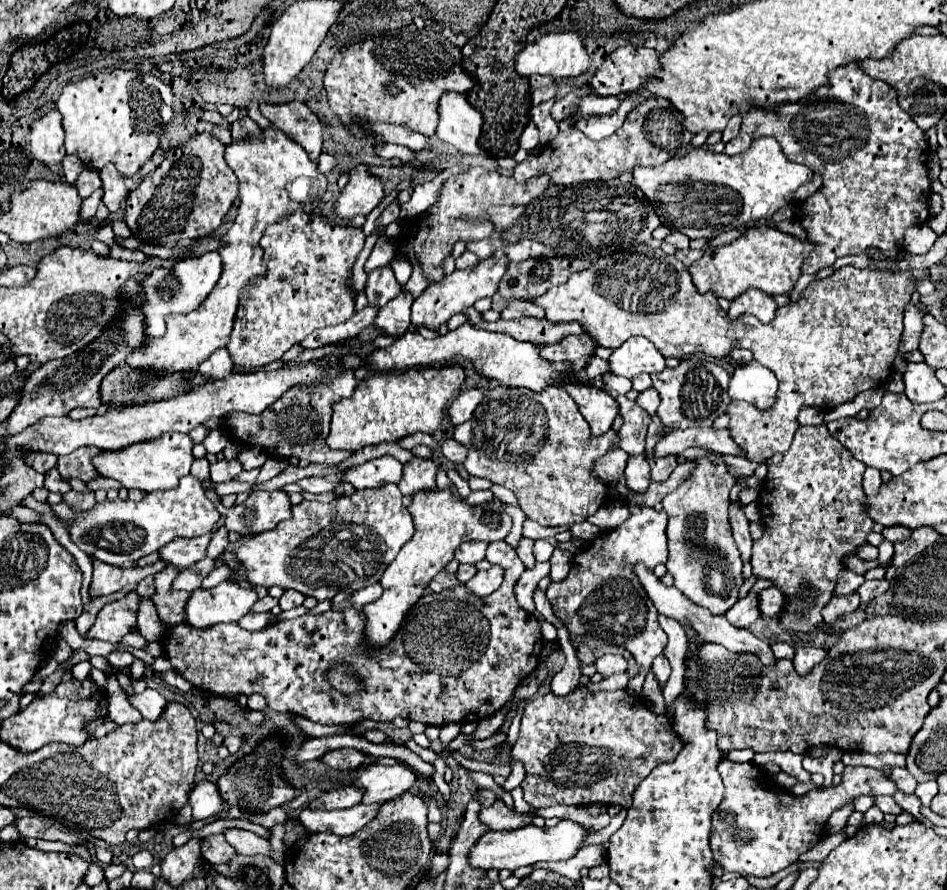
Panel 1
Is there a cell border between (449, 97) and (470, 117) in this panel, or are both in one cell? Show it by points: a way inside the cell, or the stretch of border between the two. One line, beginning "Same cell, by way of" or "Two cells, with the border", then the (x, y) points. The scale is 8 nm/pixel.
Same cell, by way of (459, 107)

